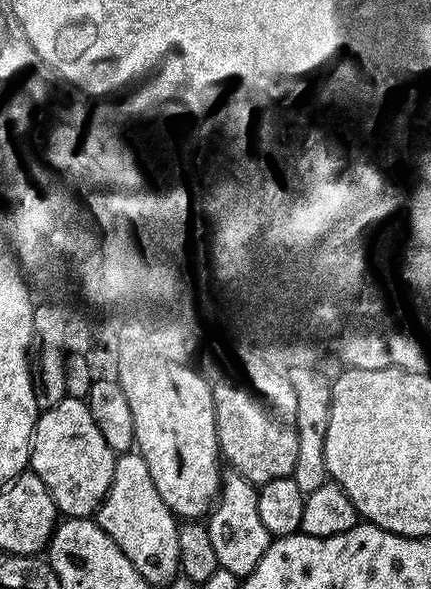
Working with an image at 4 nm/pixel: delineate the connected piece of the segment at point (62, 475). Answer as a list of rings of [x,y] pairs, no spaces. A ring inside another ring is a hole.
[[[66,397],[59,401],[59,405],[46,407],[38,414],[37,423],[33,426],[33,443],[29,446],[29,467],[32,474],[37,475],[39,481],[43,481],[43,485],[47,485],[62,516],[90,518],[111,489],[116,464],[117,455],[111,449],[111,445],[107,445],[103,433],[99,433],[99,425],[95,425],[95,417],[91,417],[91,409],[86,400]]]

